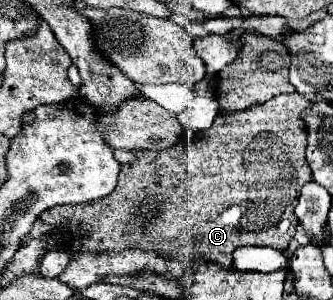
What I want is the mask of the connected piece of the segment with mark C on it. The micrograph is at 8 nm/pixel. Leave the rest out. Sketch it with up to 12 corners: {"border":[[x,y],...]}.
{"border":[[299,93],[137,151],[115,191],[47,209],[71,253],[231,269],[285,251]]}

